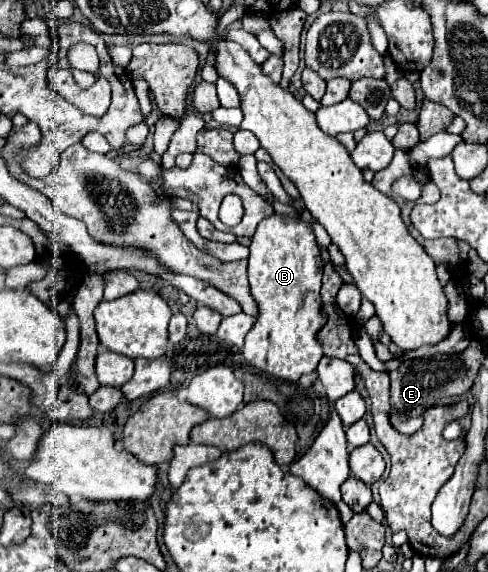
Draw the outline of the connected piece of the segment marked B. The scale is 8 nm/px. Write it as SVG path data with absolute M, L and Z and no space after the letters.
M272 216L264 218L250 244L250 258L248 258L248 276L250 276L250 290L254 300L258 302L260 314L254 328L248 332L244 342L244 358L258 370L266 370L276 378L298 382L302 374L316 370L320 358L324 356L318 332L324 328L324 312L320 310L320 286L322 286L322 258L320 248L316 244L314 230L304 220L288 220L288 222L272 222Z

